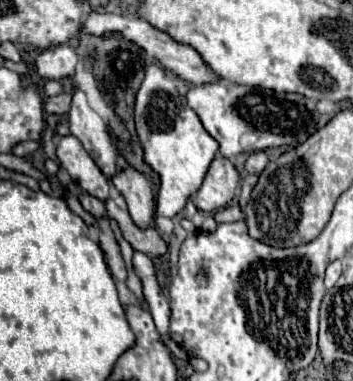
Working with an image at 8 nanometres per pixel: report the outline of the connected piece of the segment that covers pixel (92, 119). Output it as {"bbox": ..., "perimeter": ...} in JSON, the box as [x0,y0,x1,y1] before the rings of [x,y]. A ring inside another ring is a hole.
{"bbox":[69,86,117,178],"perimeter":[[[73,86],[69,128],[71,128],[71,134],[81,140],[81,144],[91,154],[91,158],[101,168],[101,172],[107,178],[111,178],[117,170],[117,150],[111,144],[111,138],[107,134],[107,124],[89,106],[85,92],[81,92],[77,86]]]}

